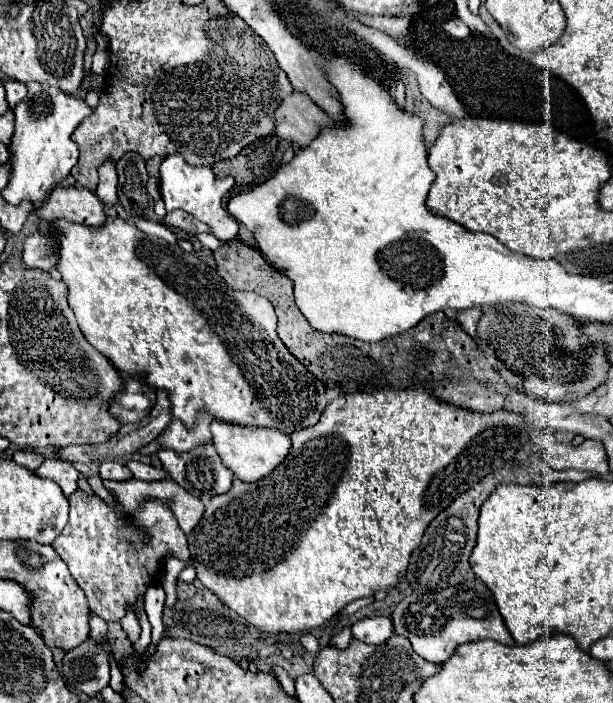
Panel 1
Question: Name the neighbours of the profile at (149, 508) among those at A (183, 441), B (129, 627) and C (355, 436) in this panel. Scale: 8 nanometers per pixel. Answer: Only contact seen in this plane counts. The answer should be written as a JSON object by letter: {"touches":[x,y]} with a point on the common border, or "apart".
{"A":"apart","B":{"touches":[126,611]},"C":{"touches":[188,549]}}

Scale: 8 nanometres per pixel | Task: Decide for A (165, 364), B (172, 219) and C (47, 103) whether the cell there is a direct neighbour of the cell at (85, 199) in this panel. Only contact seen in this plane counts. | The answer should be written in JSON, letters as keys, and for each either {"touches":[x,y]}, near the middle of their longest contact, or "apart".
{"A":{"touches":[78,223]},"B":"apart","C":{"touches":[48,195]}}

